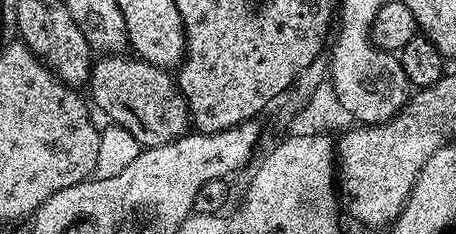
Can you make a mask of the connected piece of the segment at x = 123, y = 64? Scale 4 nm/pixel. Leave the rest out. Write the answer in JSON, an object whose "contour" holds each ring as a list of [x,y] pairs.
{"contour":[[[126,53],[104,54],[94,59],[91,68],[90,101],[116,126],[123,126],[139,142],[140,147],[160,146],[176,142],[188,133],[191,126],[191,113],[187,110],[187,102],[179,92],[178,81],[168,71],[159,66],[150,66],[138,56],[127,58]]]}

